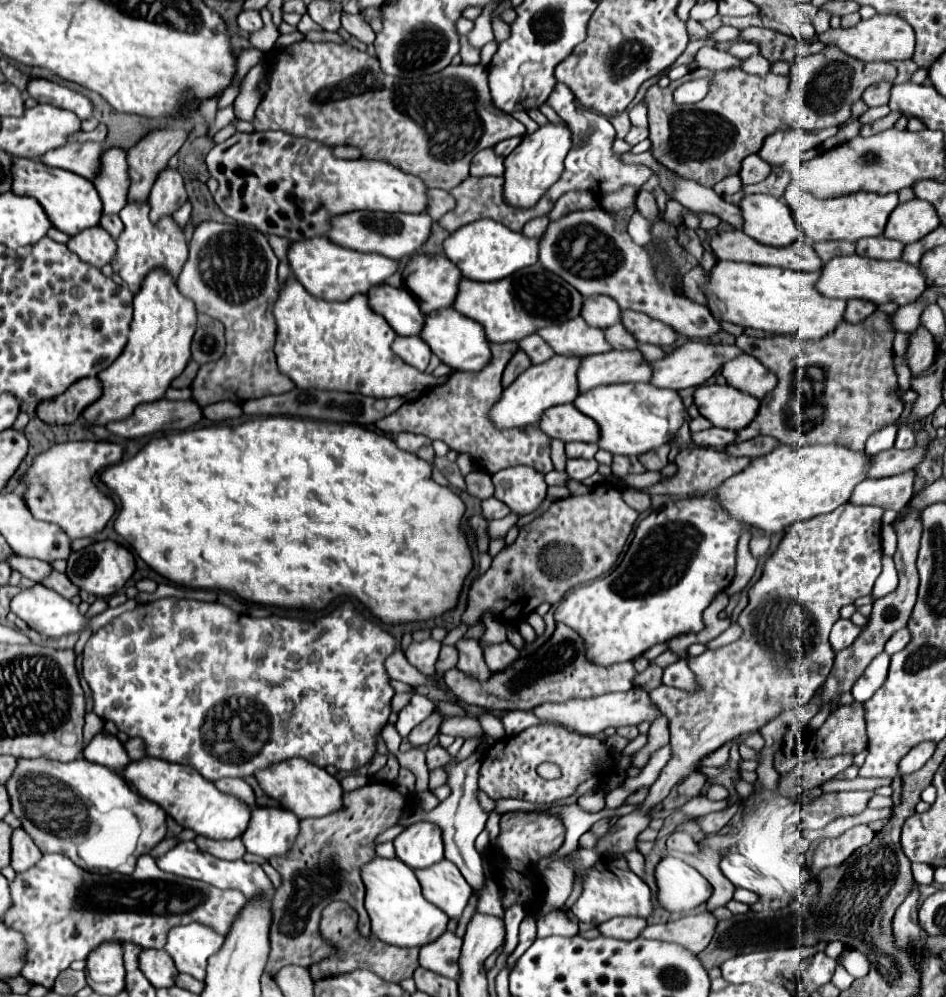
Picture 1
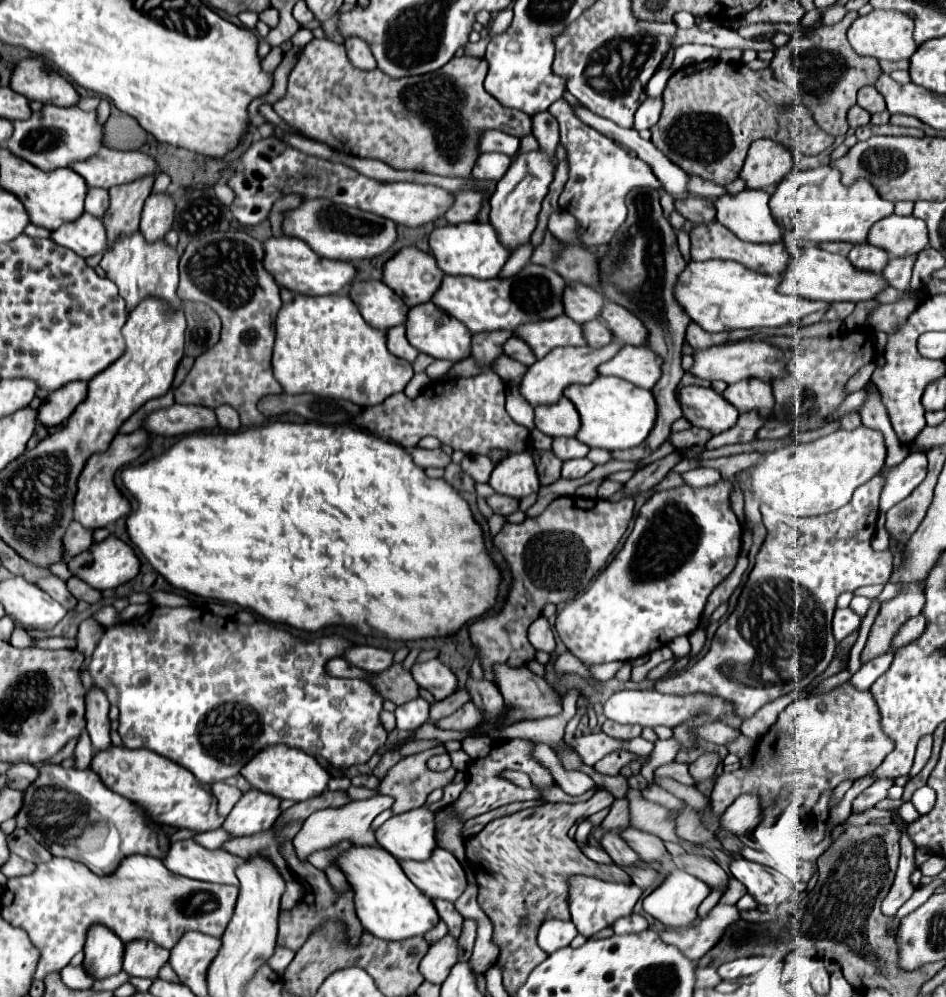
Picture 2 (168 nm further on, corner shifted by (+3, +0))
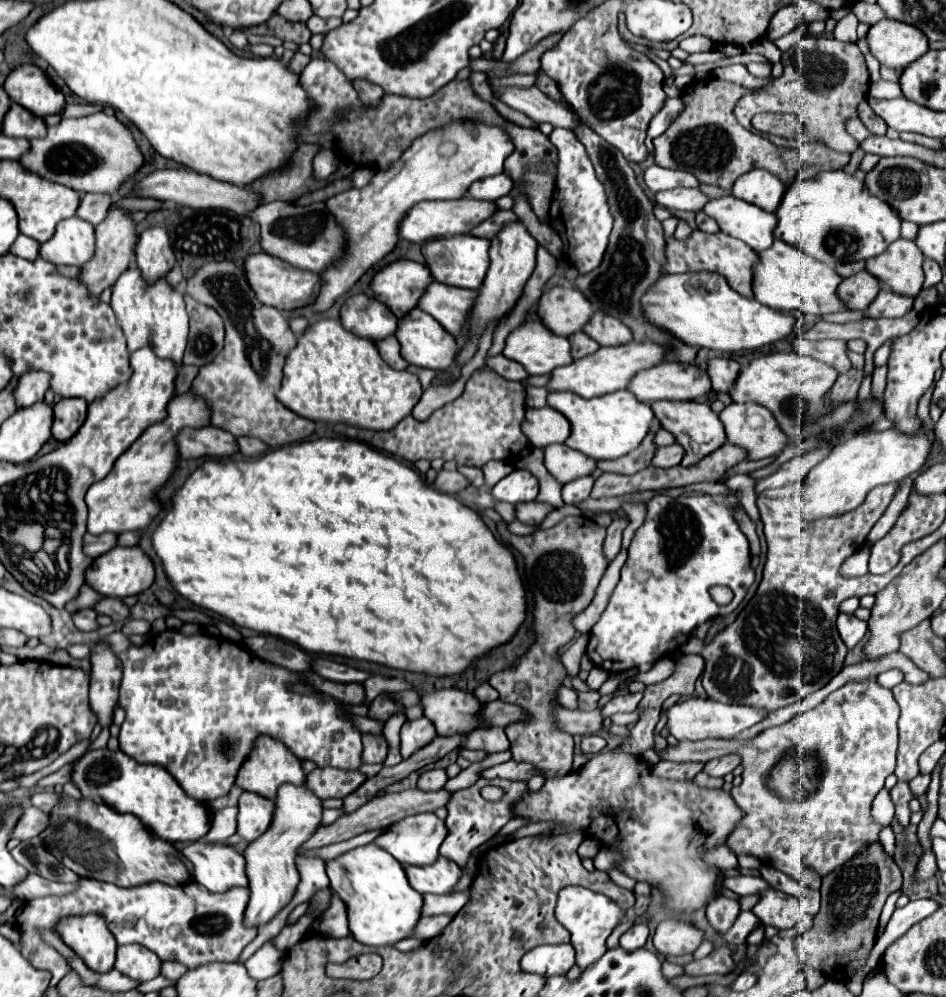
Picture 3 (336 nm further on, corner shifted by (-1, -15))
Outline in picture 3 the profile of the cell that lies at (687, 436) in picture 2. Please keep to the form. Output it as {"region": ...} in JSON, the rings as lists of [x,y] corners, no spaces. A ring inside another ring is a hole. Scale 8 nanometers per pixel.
{"region":[[[670,444],[670,446],[664,446],[664,448],[658,448],[656,450],[652,464],[654,466],[660,466],[660,468],[678,466],[680,460],[682,460],[682,456],[684,456],[684,448],[678,446],[678,444]]]}

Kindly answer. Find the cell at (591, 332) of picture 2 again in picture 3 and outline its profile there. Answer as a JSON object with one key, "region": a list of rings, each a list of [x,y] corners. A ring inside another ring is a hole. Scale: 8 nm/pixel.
{"region":[[[576,332],[574,336],[568,336],[568,340],[570,340],[570,354],[574,356],[574,360],[576,358],[584,358],[584,356],[588,356],[588,354],[592,354],[592,352],[596,352],[600,346],[588,336],[588,334],[584,334],[584,332]]]}

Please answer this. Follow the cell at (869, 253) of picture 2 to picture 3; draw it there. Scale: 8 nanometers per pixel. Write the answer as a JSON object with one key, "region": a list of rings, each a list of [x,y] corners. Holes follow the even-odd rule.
{"region":[[[866,270],[842,280],[838,286],[838,298],[846,304],[846,310],[866,310],[878,292],[878,280]]]}

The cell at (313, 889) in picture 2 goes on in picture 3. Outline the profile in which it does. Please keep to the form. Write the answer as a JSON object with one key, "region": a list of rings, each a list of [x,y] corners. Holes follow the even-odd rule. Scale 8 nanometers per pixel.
{"region":[[[360,954],[350,958],[350,964],[328,964],[330,978],[350,978],[350,980],[370,980],[382,968],[382,958],[378,954]]]}

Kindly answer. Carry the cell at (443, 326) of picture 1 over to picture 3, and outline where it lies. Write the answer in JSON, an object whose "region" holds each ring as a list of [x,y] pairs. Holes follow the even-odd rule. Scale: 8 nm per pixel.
{"region":[[[420,308],[410,310],[404,318],[398,320],[398,332],[394,336],[398,338],[400,348],[402,348],[402,358],[408,364],[430,368],[430,370],[444,370],[454,364],[454,356],[458,352],[454,336],[450,336],[430,314],[422,312]]]}

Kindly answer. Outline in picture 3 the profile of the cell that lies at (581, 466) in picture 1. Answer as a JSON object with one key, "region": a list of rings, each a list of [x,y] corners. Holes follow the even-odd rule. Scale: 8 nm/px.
{"region":[[[592,476],[578,478],[578,480],[574,480],[574,482],[564,484],[562,498],[564,498],[566,504],[580,504],[580,502],[584,502],[584,500],[590,496],[592,486],[594,486],[594,478],[592,478]]]}

